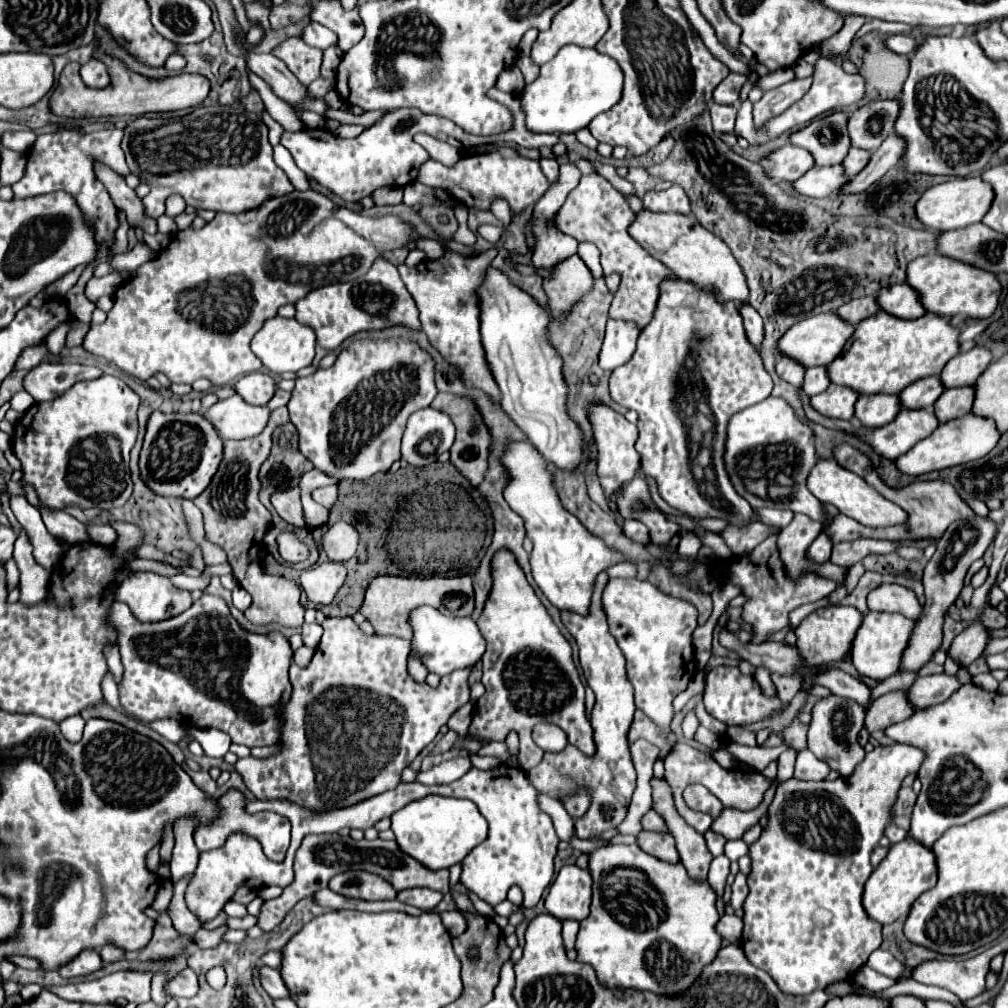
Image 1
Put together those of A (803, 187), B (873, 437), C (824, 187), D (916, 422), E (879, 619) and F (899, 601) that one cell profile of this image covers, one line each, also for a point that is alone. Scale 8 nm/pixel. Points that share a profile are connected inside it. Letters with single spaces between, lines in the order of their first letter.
A C
B D
E
F

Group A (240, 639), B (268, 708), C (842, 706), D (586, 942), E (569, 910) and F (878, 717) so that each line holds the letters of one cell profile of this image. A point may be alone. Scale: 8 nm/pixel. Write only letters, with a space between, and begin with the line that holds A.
A B
C
D
E
F

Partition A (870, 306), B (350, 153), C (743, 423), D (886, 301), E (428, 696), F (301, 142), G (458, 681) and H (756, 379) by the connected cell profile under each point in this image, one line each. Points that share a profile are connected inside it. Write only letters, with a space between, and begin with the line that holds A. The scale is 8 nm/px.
A
B F
C
D
E G
H

